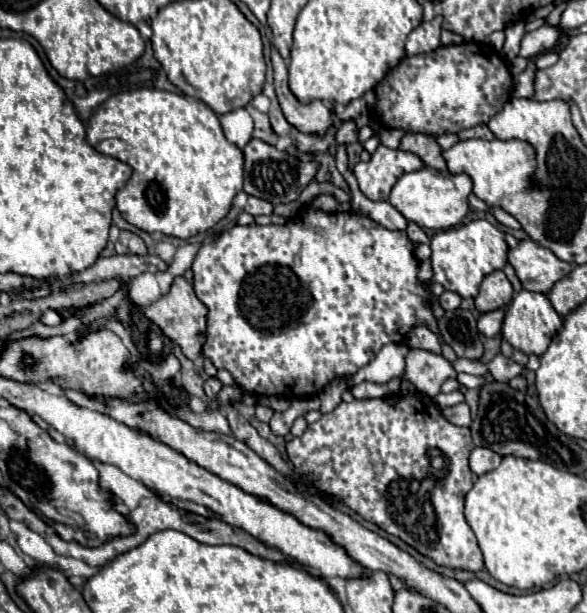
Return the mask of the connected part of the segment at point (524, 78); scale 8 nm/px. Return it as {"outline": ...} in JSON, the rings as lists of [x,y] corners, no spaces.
{"outline":[[[528,59],[528,67],[524,73],[520,73],[516,79],[514,79],[514,97],[532,97],[534,95],[534,87],[532,87],[532,81],[534,81],[534,71],[536,71],[536,65],[534,59]]]}

